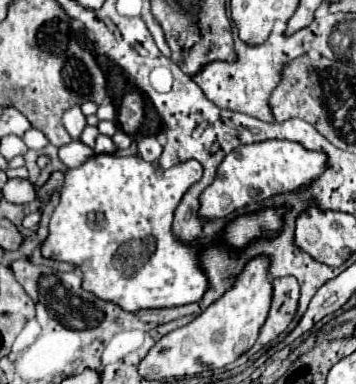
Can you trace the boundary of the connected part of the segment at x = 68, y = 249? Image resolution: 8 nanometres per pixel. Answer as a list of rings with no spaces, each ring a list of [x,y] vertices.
[[[92,155],[80,167],[68,169],[42,255],[78,265],[84,273],[82,287],[86,291],[126,311],[200,301],[208,285],[196,267],[196,247],[176,241],[170,229],[174,209],[182,195],[200,181],[200,169],[194,159],[162,169],[140,155]]]

